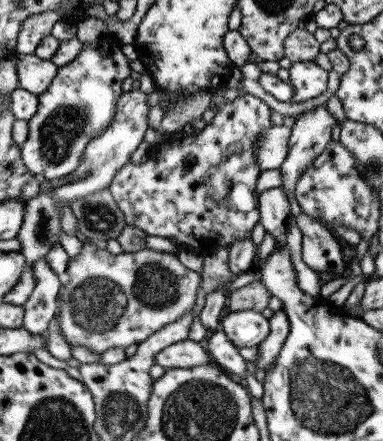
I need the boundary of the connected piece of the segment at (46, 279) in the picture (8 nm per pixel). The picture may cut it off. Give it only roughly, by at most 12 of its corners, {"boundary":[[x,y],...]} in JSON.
{"boundary":[[43,259],[30,266],[36,285],[21,306],[20,327],[42,334],[57,311],[63,280]]}

